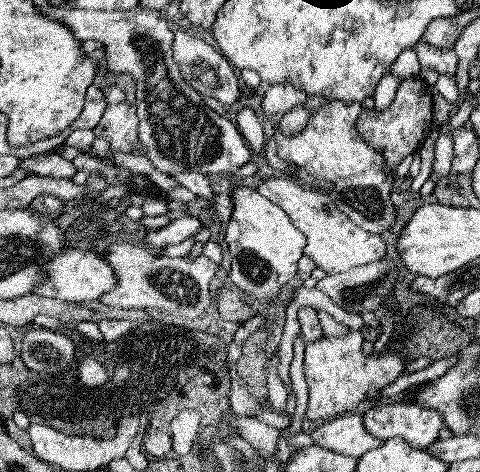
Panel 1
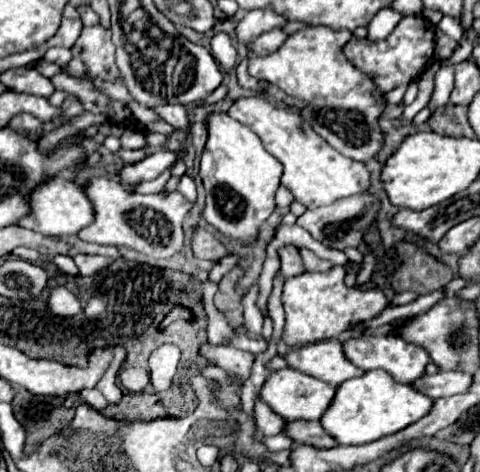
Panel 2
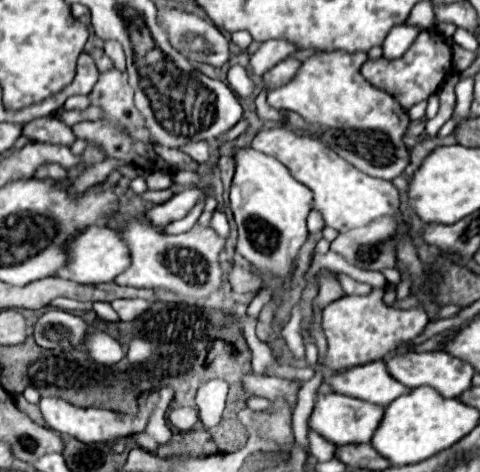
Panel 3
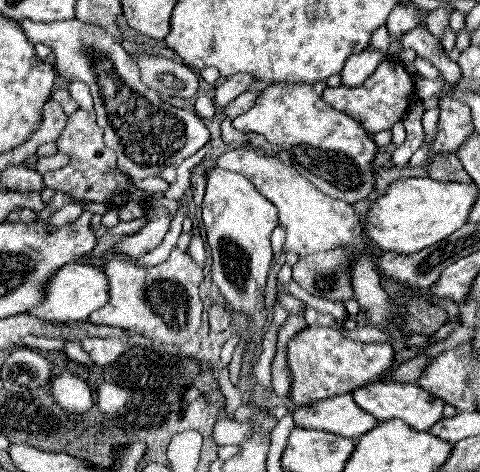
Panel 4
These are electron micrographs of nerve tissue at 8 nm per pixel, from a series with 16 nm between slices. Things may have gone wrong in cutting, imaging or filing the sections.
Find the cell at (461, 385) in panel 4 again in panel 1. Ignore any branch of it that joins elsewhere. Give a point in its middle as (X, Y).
(463, 395)

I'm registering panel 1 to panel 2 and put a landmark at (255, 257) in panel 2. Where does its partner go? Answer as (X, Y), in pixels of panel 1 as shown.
(276, 320)

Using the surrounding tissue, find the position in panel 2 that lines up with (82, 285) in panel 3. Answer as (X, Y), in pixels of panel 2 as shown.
(46, 237)

